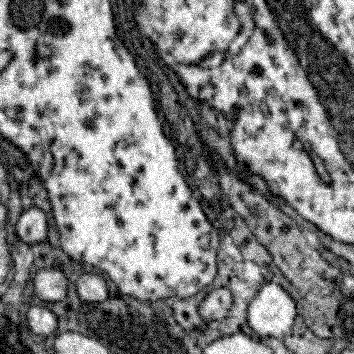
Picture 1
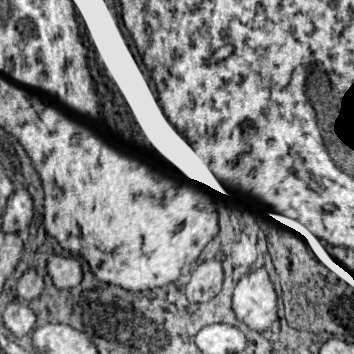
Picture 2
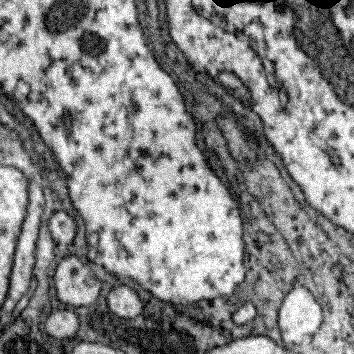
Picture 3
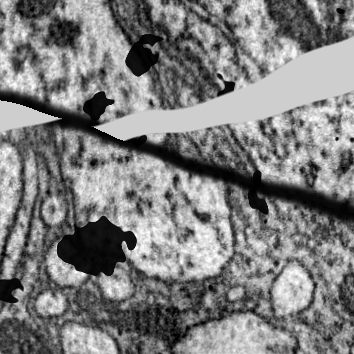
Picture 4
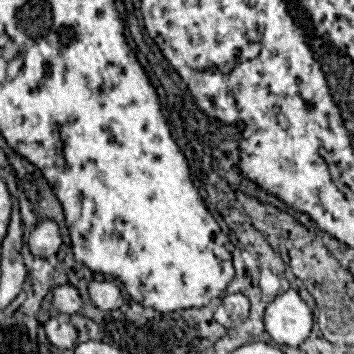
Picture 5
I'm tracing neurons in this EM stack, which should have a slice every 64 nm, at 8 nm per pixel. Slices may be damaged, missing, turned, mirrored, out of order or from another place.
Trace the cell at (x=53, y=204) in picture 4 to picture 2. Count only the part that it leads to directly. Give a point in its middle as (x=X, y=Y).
(x=20, y=211)

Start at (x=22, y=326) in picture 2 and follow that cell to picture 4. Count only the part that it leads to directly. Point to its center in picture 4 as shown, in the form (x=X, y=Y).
(x=51, y=303)

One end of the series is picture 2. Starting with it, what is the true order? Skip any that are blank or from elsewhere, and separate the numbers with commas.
2, 5, 1, 3, 4

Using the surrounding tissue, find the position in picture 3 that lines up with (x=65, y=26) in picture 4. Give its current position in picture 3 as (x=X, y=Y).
(x=98, y=41)

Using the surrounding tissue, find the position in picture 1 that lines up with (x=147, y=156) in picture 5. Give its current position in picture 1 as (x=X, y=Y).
(x=132, y=150)

